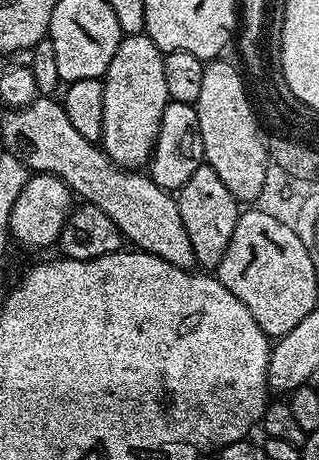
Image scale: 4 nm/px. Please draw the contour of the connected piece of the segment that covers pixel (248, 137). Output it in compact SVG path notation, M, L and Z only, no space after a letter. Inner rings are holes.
M215 59L206 65L200 95L196 102L202 136L202 155L205 164L210 165L212 171L216 171L216 175L220 175L224 187L232 191L232 195L239 203L254 203L257 202L260 191L263 190L265 172L268 171L271 162L268 160L264 133L255 114L243 70L237 64L234 66L232 62L226 60Z

